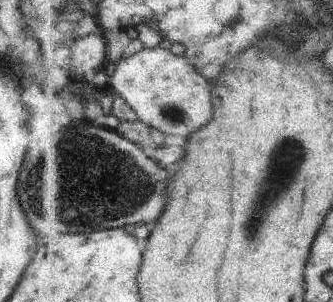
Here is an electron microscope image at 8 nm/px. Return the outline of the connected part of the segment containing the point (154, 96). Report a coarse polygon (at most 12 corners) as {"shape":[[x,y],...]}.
{"shape":[[162,47],[108,67],[146,125],[190,137],[214,119],[210,82]]}

